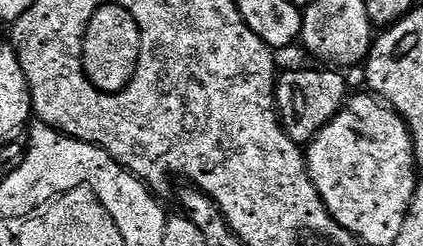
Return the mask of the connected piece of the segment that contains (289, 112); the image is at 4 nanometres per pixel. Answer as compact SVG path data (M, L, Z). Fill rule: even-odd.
M323 68L323 73L318 69L294 69L291 73L286 73L277 78L274 90L274 103L278 111L278 120L282 122L282 129L291 137L297 145L309 146L310 142L317 137L318 133L331 119L341 113L347 100L346 81L341 77L341 72L333 68Z

